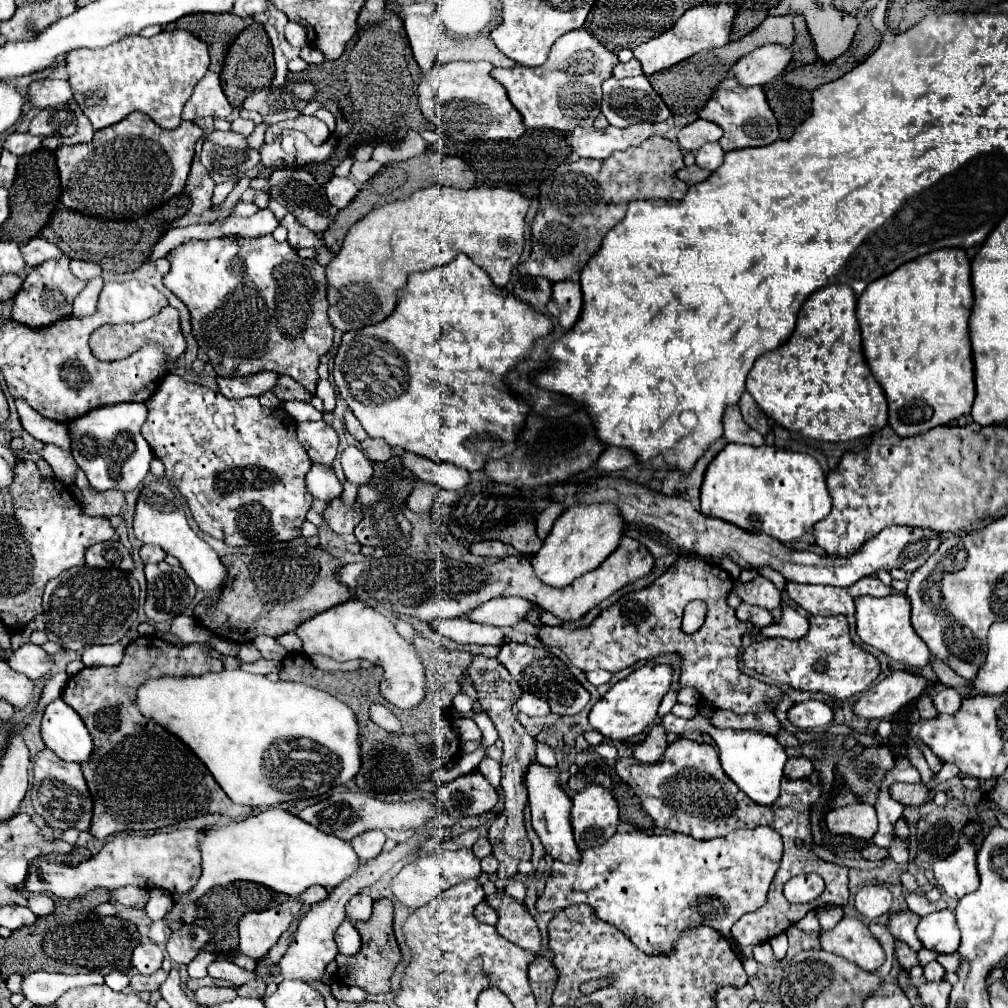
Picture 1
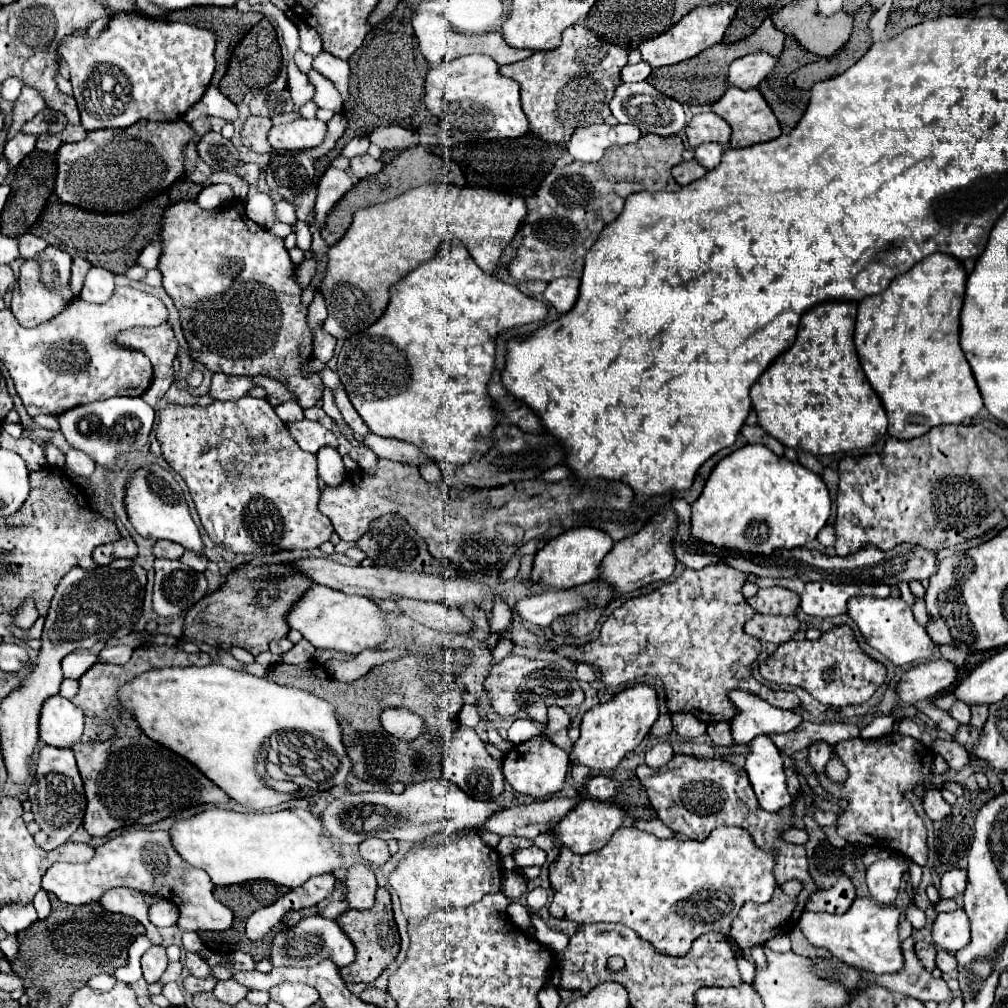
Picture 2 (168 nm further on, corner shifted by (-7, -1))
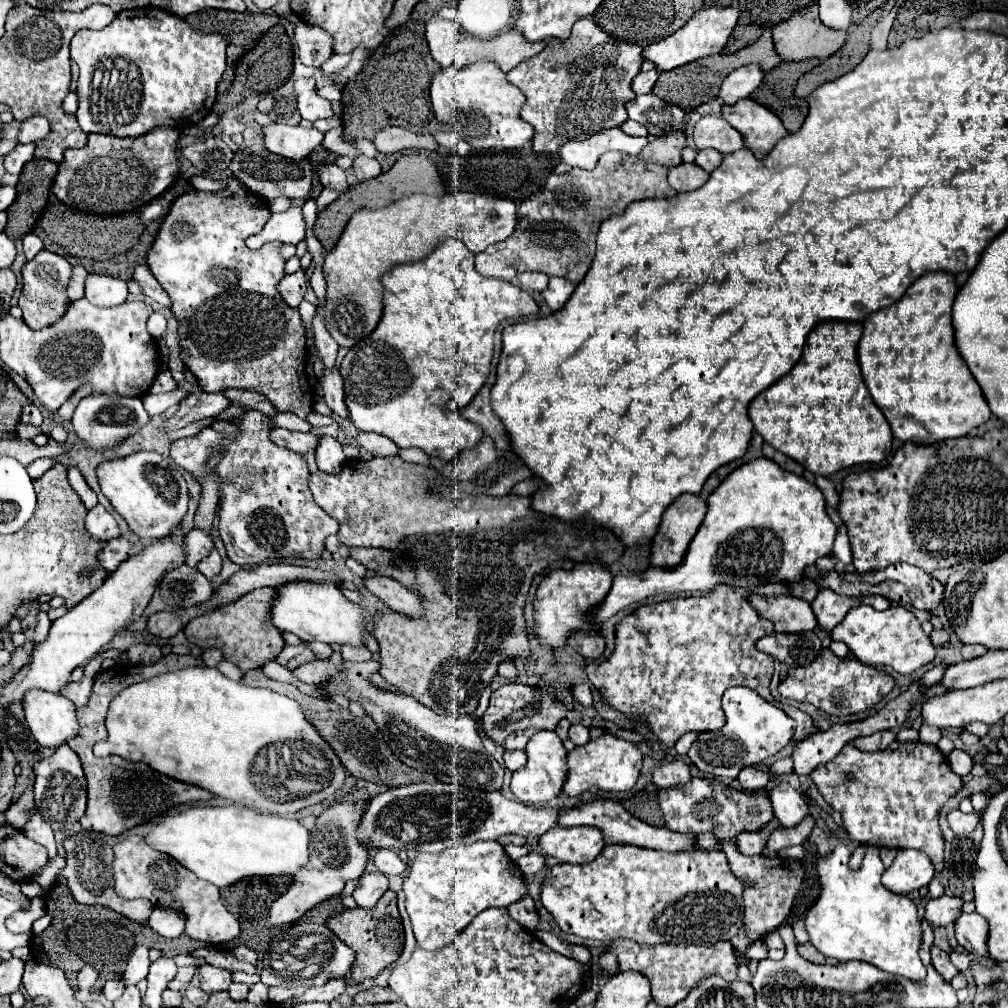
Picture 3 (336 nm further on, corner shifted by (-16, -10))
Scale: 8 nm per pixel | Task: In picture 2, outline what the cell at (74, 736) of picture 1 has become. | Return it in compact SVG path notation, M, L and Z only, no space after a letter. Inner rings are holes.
M61 695L47 697L39 713L39 739L55 747L73 747L83 735L83 711Z

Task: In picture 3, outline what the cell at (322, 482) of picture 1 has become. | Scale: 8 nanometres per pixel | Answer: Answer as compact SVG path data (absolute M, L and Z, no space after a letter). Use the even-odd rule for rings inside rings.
M322 436L320 444L316 448L316 464L322 472L338 474L346 462L342 444L330 436Z

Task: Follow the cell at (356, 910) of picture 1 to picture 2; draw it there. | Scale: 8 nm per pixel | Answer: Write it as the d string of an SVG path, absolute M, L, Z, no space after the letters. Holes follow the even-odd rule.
M359 863L351 865L347 869L345 889L351 909L371 909L375 903L375 889L377 889L377 879L373 869Z

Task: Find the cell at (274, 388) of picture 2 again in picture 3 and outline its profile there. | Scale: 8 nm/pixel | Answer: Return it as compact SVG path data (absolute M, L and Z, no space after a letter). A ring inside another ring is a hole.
M224 390L224 394L232 400L232 402L238 402L242 406L246 406L246 410L260 410L268 416L276 416L278 410L272 408L272 402L268 402L264 398L264 394L258 394L258 392L250 392L250 390Z

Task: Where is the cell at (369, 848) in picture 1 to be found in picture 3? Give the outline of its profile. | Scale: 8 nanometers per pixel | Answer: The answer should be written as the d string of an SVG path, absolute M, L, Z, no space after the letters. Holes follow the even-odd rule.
M376 850L372 862L386 876L390 876L390 874L402 874L406 870L406 864L398 858L398 854L394 850Z

